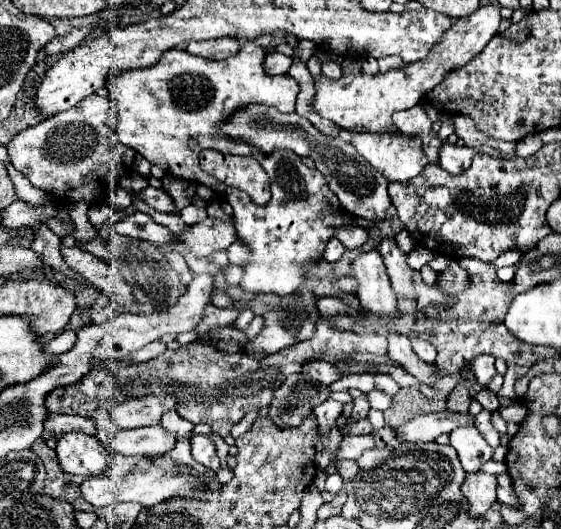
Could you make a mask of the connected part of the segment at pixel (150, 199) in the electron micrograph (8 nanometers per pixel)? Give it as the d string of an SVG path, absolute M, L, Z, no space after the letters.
M145 188L145 190L135 194L135 200L145 202L149 208L155 208L159 212L173 212L173 200L163 190L149 190L149 188Z

